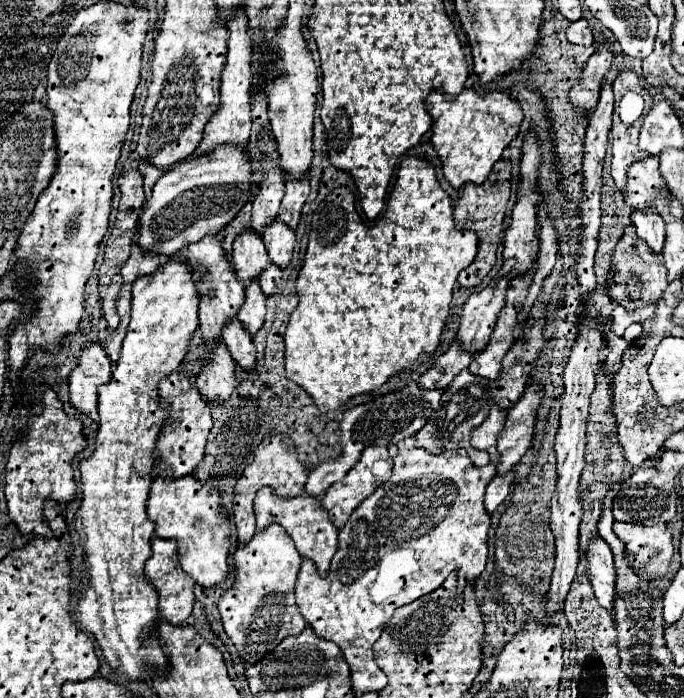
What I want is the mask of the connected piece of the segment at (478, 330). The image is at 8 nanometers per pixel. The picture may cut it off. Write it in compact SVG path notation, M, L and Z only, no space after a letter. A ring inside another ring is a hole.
M510 277L492 279L488 287L478 293L472 293L462 307L458 339L464 349L476 353L486 347L490 341L496 317L500 315L500 307L504 307L504 293L510 285Z

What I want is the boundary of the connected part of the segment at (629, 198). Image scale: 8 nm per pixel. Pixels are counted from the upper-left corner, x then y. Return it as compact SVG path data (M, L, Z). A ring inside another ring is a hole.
M658 157L636 161L628 169L628 191L624 193L624 201L636 211L656 209L656 205L652 205L652 197L656 197L656 189L660 189L662 183L664 181L658 173Z

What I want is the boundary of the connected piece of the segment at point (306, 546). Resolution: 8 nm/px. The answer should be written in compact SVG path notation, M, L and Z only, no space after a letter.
M264 487L256 493L254 499L254 511L256 511L256 527L264 529L270 523L280 523L284 531L294 539L296 549L300 551L302 557L310 557L316 567L320 577L328 575L330 559L338 549L338 527L330 521L328 511L322 507L322 501L312 495L296 495L296 497L276 497L272 489Z

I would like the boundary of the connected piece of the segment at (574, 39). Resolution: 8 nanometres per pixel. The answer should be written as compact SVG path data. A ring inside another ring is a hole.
M580 19L576 23L570 23L570 27L566 29L566 35L568 35L570 43L584 45L584 47L594 45L594 35L592 35L592 31L590 31L590 27L584 19Z

